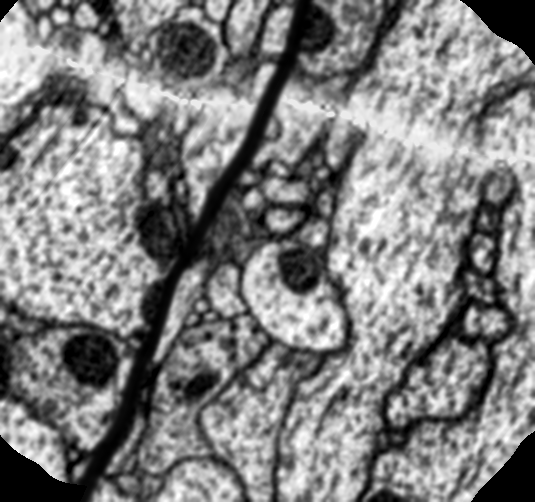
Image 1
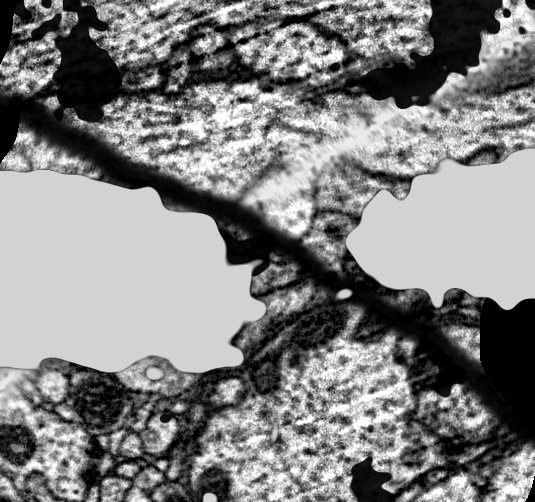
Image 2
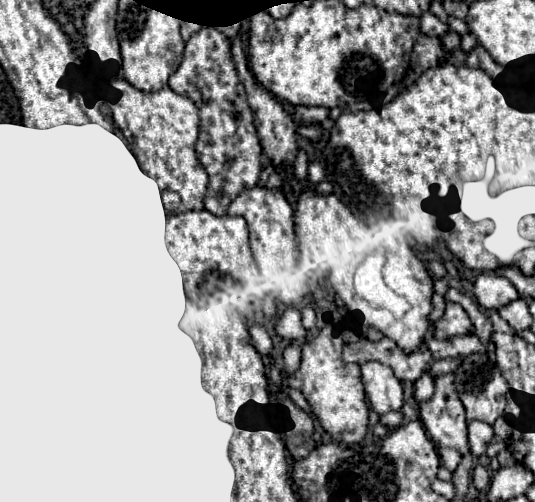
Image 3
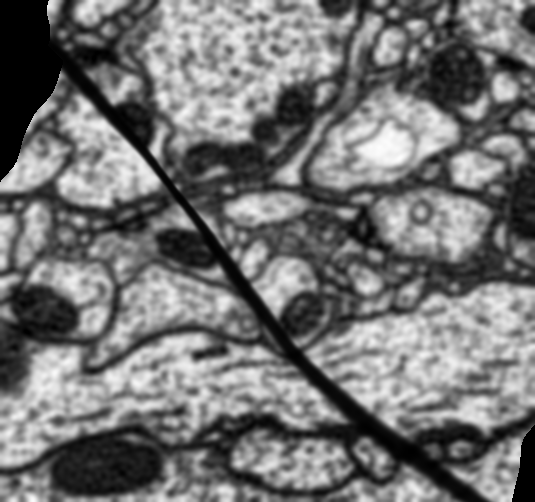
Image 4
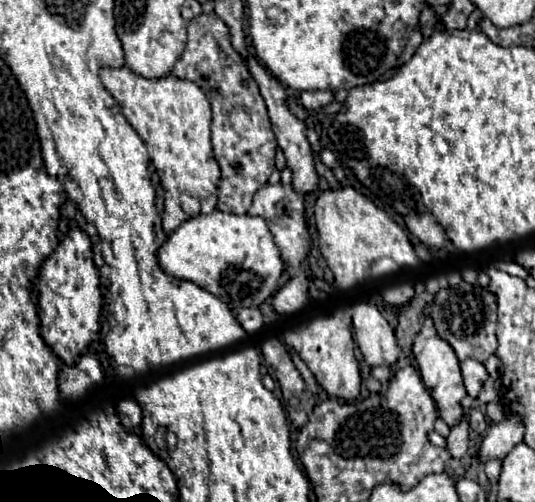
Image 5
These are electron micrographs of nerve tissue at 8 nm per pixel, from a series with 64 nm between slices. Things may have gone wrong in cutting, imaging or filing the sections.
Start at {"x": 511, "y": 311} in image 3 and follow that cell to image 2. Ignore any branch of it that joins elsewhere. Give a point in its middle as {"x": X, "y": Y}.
{"x": 130, "y": 448}

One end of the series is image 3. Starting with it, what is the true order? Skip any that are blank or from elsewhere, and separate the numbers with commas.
3, 5, 1, 4, 2

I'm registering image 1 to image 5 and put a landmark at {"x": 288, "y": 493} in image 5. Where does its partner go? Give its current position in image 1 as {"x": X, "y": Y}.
{"x": 399, "y": 41}

